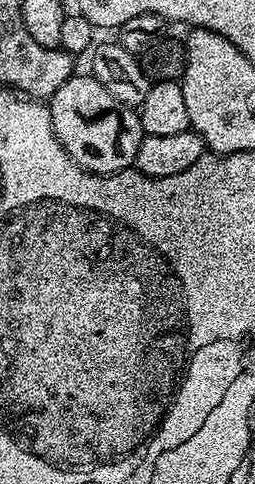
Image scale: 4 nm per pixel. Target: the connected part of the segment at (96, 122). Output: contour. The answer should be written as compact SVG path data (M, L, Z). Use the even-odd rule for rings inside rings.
M75 73L68 81L48 100L52 125L58 140L62 143L62 148L74 158L79 167L92 172L93 175L116 175L135 166L140 141L143 137L142 122L138 116L138 111L131 104L122 103L100 80L95 79L93 74Z

